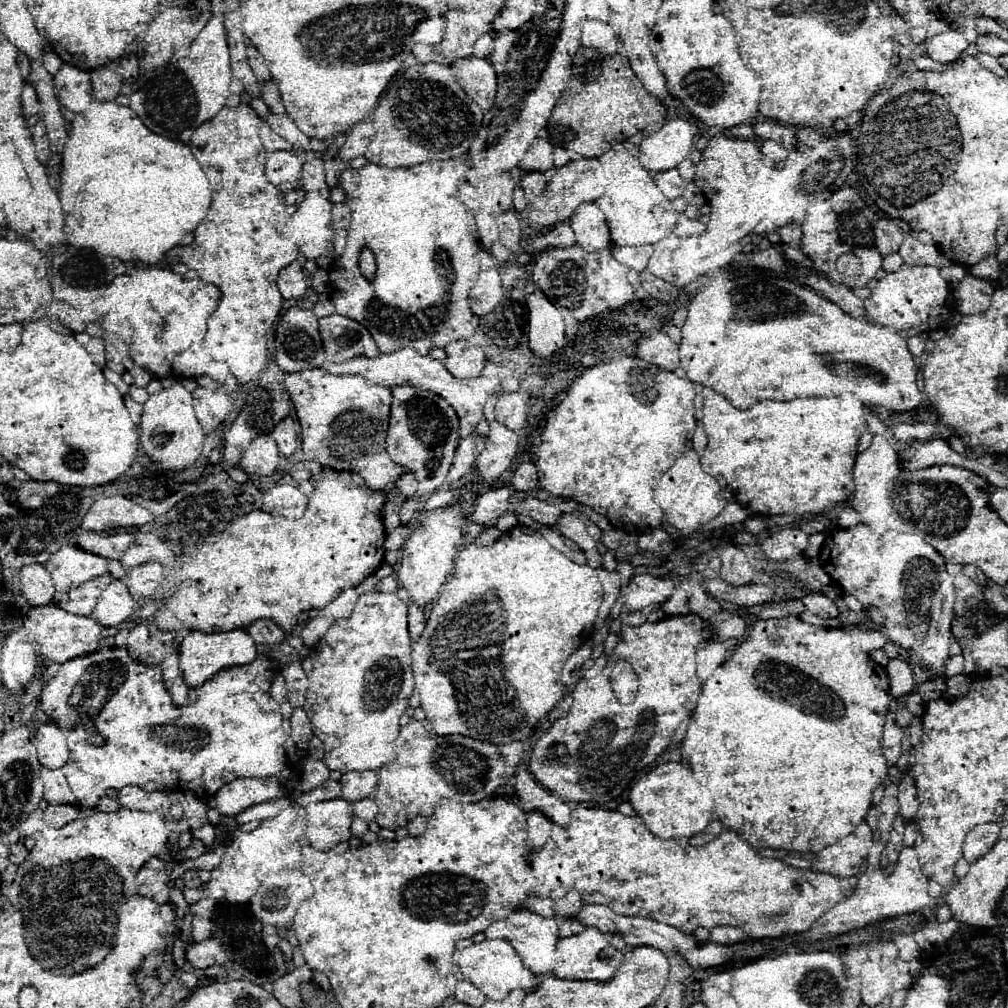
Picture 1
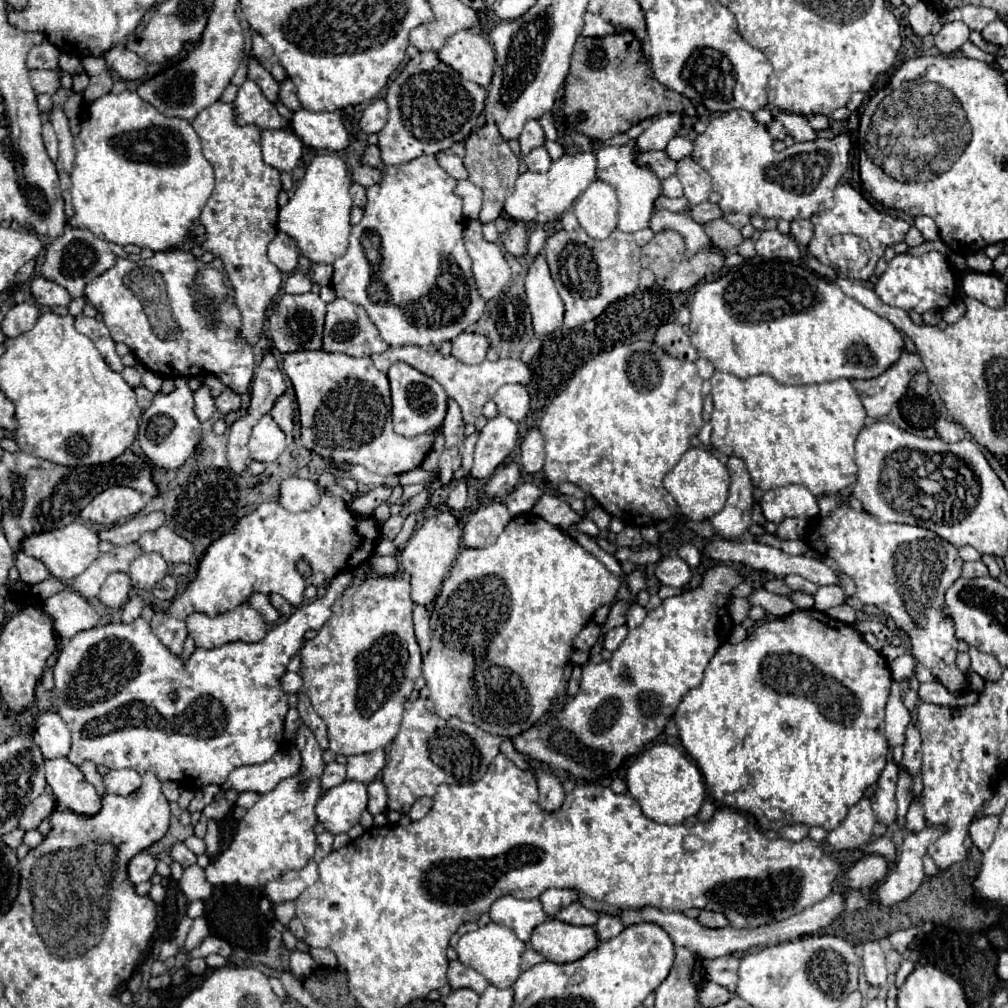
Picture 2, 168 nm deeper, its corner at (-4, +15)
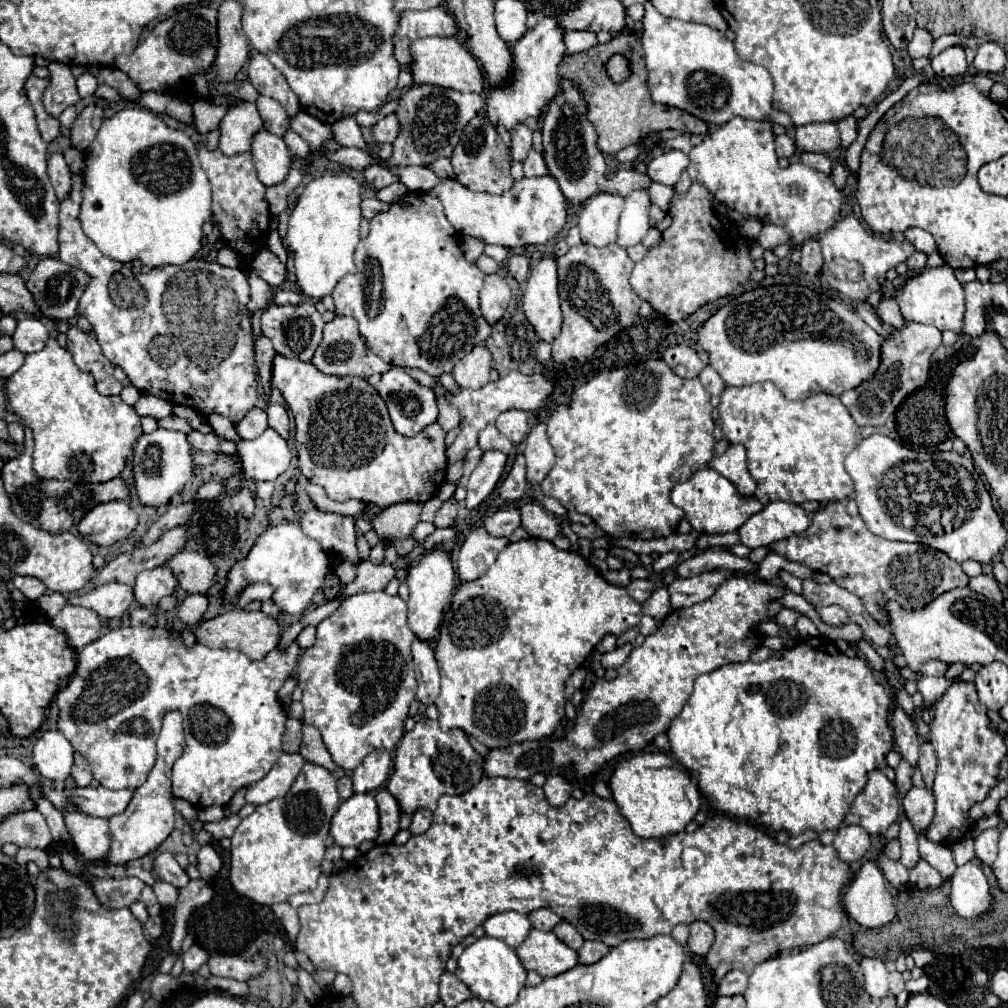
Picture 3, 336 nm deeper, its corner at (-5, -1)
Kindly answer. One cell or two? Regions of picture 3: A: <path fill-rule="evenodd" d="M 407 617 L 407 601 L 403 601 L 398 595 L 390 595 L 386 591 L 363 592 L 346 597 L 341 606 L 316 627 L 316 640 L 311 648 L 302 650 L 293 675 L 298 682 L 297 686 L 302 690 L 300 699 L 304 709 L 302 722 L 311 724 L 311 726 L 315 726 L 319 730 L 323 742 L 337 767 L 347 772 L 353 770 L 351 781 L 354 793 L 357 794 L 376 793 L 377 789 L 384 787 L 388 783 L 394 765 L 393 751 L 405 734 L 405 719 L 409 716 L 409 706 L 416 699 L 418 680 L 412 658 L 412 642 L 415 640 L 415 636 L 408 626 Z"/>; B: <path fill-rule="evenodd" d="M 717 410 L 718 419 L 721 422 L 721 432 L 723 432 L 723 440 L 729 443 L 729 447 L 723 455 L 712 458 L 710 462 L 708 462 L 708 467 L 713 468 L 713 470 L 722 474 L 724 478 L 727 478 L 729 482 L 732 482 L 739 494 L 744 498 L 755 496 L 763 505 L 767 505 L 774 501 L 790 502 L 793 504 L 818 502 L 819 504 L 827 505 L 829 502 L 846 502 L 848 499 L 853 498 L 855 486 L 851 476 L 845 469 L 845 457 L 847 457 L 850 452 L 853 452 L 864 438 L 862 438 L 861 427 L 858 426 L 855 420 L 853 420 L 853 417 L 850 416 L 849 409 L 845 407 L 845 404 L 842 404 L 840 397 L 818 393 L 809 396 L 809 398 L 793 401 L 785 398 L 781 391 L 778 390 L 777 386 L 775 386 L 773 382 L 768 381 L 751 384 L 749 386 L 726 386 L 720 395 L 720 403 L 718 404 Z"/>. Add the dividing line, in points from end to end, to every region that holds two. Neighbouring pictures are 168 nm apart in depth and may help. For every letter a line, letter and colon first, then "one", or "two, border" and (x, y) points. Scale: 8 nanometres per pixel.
A: two, border (392, 753), (386, 749), (377, 749), (371, 752), (354, 771)
B: two, border (729, 445), (739, 443), (744, 448), (746, 468), (755, 483), (754, 495)

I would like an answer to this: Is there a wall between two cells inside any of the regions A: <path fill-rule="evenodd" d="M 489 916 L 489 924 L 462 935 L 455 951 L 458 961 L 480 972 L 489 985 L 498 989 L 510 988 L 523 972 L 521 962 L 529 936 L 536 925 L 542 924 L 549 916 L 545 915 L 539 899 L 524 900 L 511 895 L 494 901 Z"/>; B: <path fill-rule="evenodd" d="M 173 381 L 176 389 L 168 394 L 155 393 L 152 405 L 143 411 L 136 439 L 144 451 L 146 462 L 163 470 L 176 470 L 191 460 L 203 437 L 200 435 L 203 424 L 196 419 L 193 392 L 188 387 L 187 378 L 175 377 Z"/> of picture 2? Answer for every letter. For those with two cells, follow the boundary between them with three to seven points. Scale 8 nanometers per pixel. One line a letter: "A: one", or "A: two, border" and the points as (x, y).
A: two, border (490, 921), (495, 921), (509, 927), (519, 939), (526, 943)
B: one

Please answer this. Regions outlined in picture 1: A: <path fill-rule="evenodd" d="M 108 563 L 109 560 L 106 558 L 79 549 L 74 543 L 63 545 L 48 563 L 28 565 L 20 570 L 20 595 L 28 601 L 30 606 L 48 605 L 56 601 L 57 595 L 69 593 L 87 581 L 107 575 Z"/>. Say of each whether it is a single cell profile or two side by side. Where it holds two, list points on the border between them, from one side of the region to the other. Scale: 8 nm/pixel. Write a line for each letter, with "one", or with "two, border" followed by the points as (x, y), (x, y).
A: two, border (45, 564), (45, 569), (53, 589), (58, 594)

